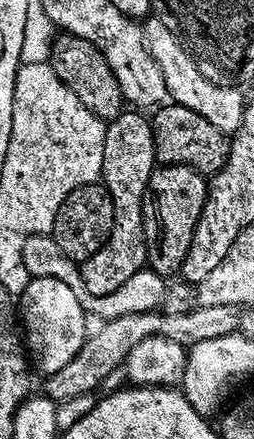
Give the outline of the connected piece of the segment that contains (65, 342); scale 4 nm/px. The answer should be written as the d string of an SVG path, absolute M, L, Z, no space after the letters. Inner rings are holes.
M34 277L27 284L26 292L21 294L20 317L24 322L24 337L28 342L29 356L39 374L52 377L58 371L64 371L81 355L88 340L88 314L67 283L56 278Z

